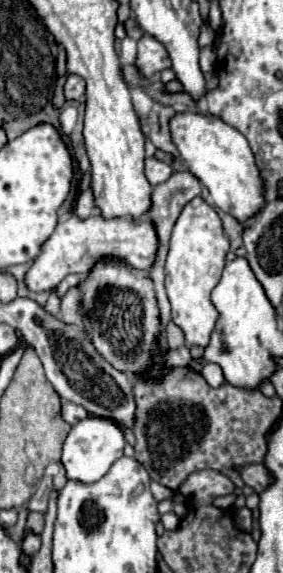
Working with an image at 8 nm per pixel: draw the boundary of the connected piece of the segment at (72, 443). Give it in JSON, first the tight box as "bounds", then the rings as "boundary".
{"bounds":[63,417,125,483],"boundary":[[[87,417],[83,421],[79,421],[77,425],[73,425],[71,433],[67,435],[65,443],[63,443],[63,465],[67,471],[67,479],[79,479],[85,483],[93,483],[97,479],[101,479],[109,467],[123,457],[123,447],[125,447],[125,437],[121,427],[111,421],[111,419],[103,419],[103,417]]]}

